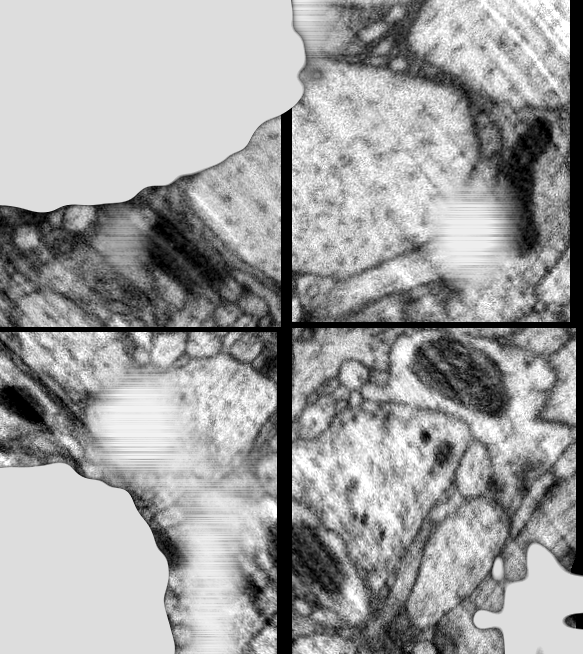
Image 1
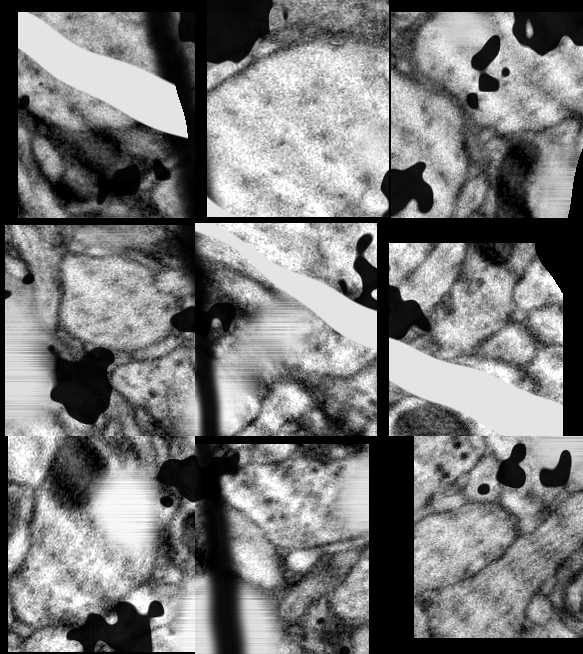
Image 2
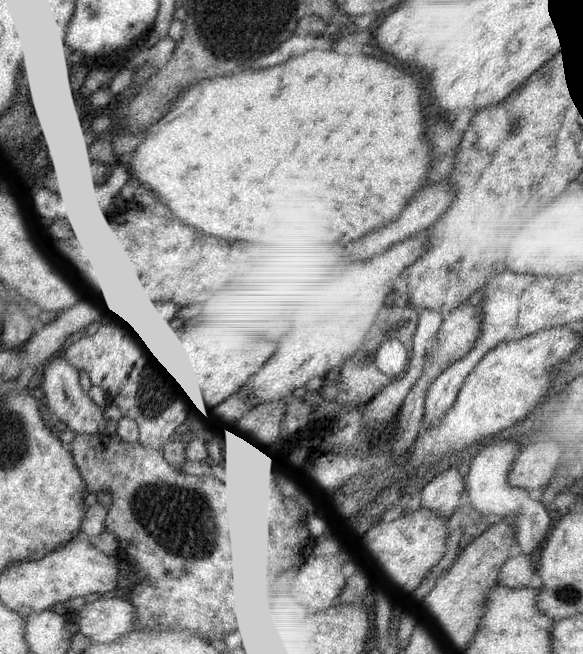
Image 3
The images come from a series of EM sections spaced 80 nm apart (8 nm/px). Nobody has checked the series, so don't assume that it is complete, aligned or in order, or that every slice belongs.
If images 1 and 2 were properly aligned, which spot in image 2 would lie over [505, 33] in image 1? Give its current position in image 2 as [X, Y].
[505, 59]

